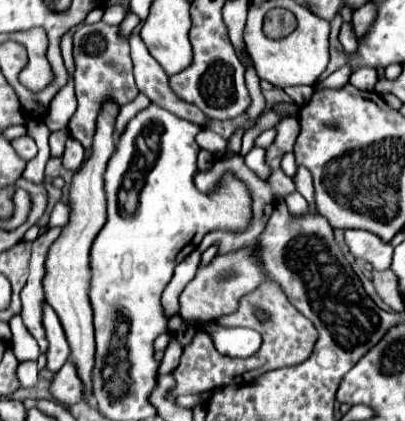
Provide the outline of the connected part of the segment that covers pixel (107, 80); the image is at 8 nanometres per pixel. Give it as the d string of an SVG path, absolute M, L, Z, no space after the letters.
M104 21L98 23L84 23L76 33L74 33L74 61L76 61L76 97L78 97L78 109L72 115L68 123L68 133L76 141L82 143L86 149L84 159L90 157L92 149L92 137L96 133L96 117L100 115L102 103L108 99L118 101L118 107L130 103L138 95L138 87L134 83L132 75L132 59L130 59L130 45L128 37L120 35L118 25L108 25Z

